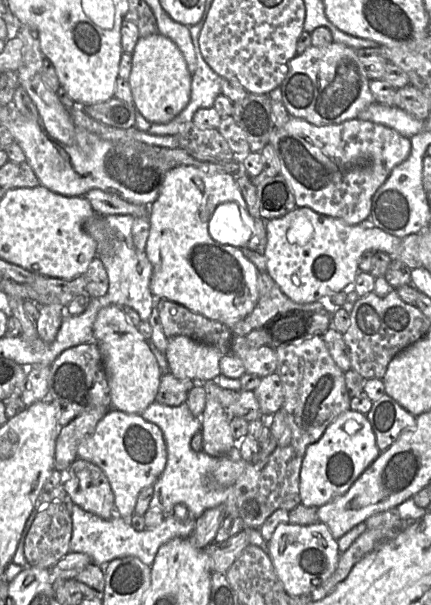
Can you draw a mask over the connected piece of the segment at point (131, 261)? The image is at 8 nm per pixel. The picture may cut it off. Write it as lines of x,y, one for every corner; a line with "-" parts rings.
132,215
105,216
106,222
117,232
120,240
113,252
98,254
97,256
102,261
109,280
106,302
120,307
129,306
139,314
141,321
145,321
151,315
153,307
156,307
157,299
150,291
150,279
153,271
152,264
145,252
137,250
133,244
132,225
134,219
135,217

